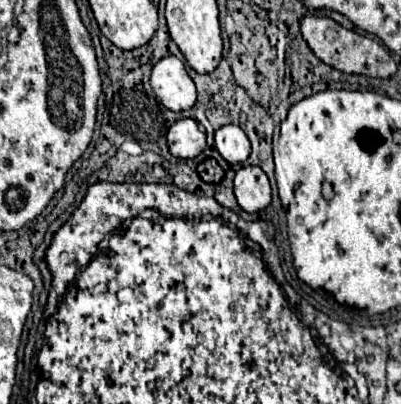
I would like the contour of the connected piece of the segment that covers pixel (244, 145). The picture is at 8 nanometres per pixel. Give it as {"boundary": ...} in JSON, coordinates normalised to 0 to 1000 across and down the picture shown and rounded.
{"boundary":[[[569,307],[539,322],[539,371],[574,406],[603,406],[623,386],[623,347],[599,312]]]}

